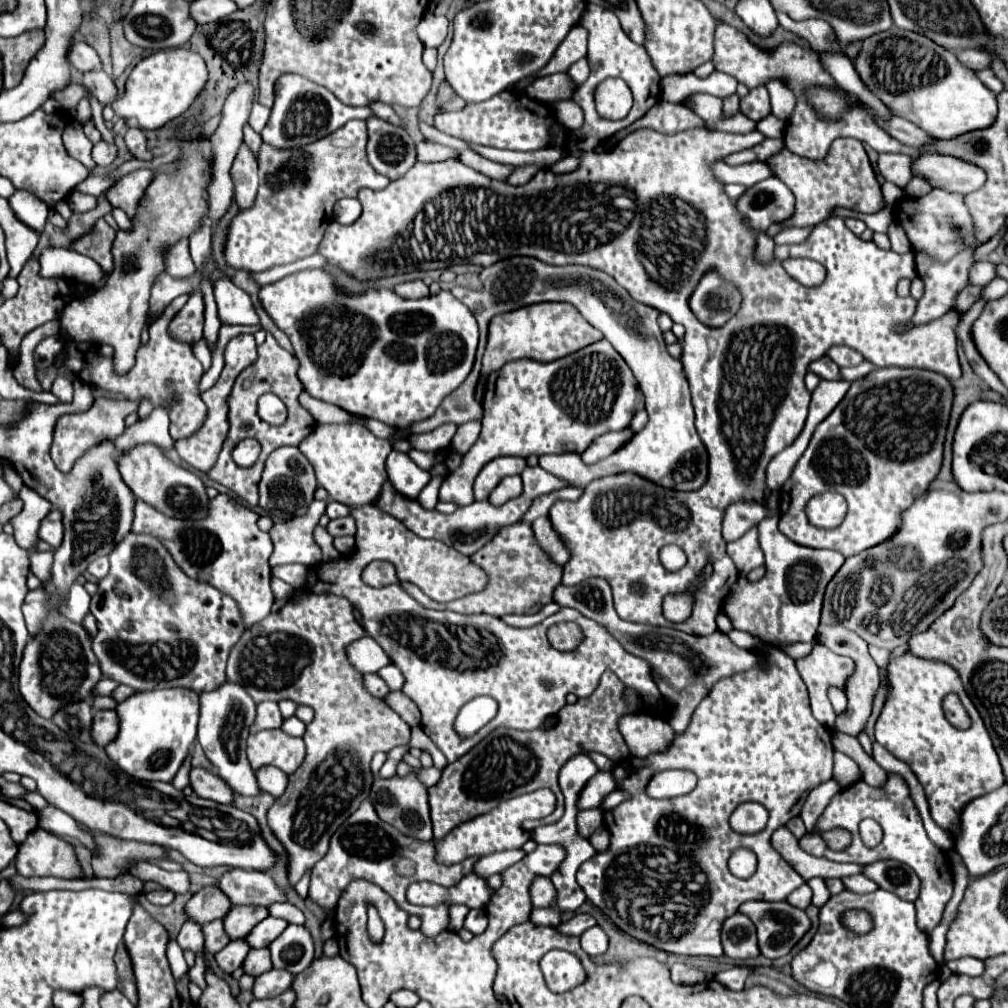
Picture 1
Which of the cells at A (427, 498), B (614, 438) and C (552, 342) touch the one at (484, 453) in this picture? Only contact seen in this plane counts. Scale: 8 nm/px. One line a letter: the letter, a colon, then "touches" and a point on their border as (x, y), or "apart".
A: touches (439, 488)
B: touches (602, 435)
C: touches (551, 360)

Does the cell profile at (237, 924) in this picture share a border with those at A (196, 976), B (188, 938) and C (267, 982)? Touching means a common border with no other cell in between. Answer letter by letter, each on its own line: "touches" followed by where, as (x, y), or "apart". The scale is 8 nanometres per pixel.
A: apart
B: apart
C: apart

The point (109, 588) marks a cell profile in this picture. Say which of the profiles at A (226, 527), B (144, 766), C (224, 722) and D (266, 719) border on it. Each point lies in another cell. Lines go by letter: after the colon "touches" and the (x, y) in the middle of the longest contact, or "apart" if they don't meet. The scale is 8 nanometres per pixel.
A: touches (193, 578)
B: touches (170, 688)
C: touches (214, 689)
D: apart

